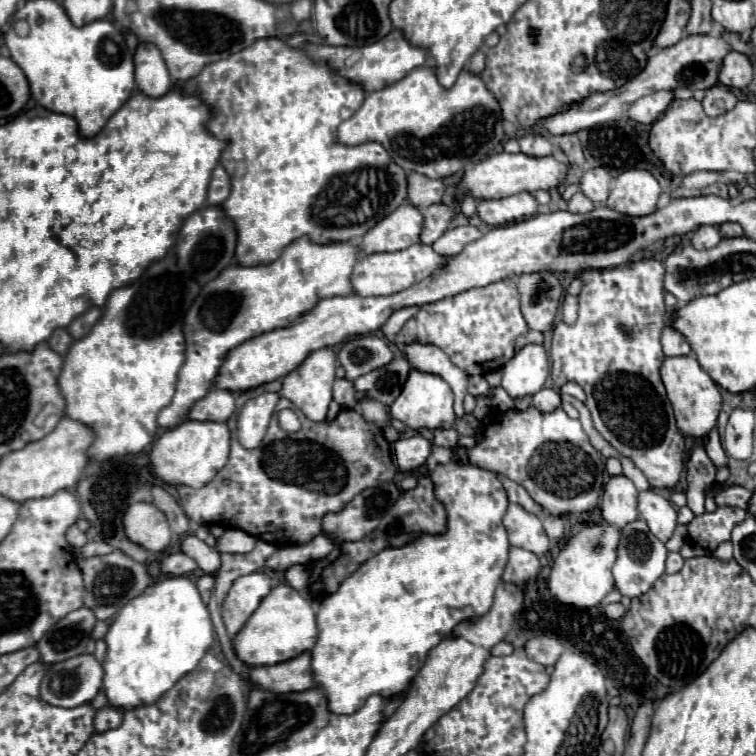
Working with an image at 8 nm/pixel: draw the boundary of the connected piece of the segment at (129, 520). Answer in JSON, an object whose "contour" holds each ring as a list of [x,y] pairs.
{"contour":[[[133,503],[123,517],[125,533],[147,551],[163,551],[171,541],[171,529],[163,511],[153,503]]]}

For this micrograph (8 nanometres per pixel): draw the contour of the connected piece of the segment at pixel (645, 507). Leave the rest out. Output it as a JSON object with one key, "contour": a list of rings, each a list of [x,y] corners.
{"contour":[[[651,491],[639,493],[639,515],[647,521],[651,533],[663,543],[669,541],[677,527],[677,511],[673,509],[673,503]]]}

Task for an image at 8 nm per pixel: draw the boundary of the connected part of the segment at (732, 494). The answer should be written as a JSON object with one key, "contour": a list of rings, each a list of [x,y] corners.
{"contour":[[[723,487],[721,493],[715,497],[717,505],[731,505],[731,507],[741,507],[747,509],[749,501],[751,501],[751,489],[745,487]]]}

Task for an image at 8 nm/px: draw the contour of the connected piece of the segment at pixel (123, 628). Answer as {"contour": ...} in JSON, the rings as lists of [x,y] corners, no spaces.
{"contour":[[[165,577],[159,583],[149,585],[139,597],[127,601],[123,609],[117,613],[115,621],[111,623],[105,643],[107,655],[103,661],[105,677],[103,677],[103,691],[113,707],[119,709],[135,709],[139,705],[155,703],[165,691],[169,691],[183,675],[193,671],[201,657],[213,643],[213,625],[207,605],[201,599],[201,593],[193,579],[189,577]]]}

